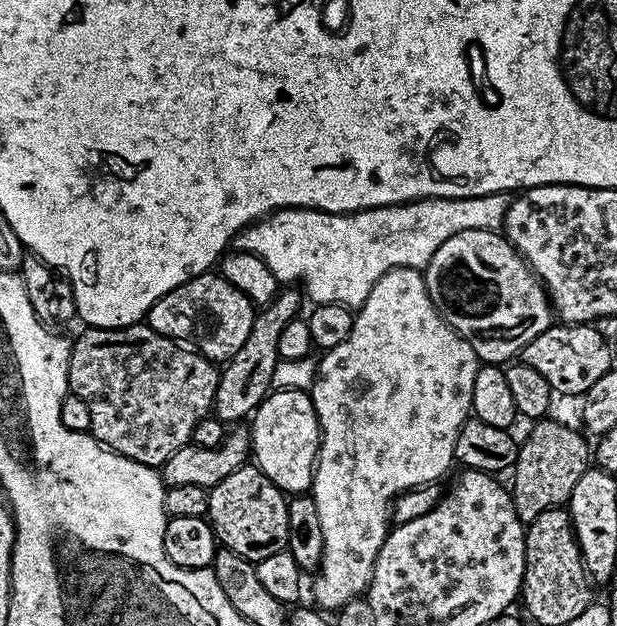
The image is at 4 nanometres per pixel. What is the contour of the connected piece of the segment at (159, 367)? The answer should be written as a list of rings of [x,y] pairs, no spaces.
[[[147,323],[124,325],[121,329],[85,327],[82,330],[71,341],[69,393],[87,403],[87,411],[91,411],[89,432],[106,449],[113,449],[135,463],[164,466],[175,451],[192,442],[197,424],[210,416],[221,378],[218,366],[172,337],[159,335]]]

